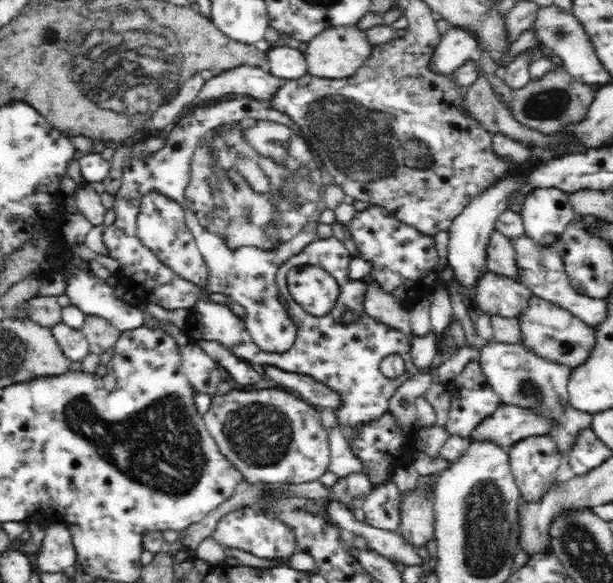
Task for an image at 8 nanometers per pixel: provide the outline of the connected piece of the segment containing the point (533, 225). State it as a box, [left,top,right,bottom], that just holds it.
[519,186,580,244]

